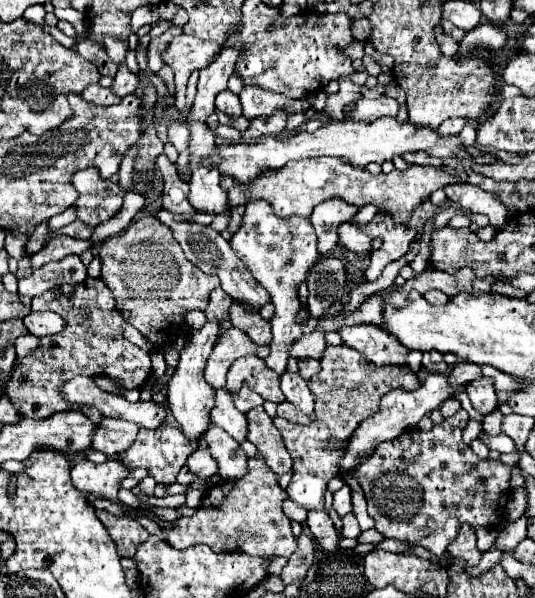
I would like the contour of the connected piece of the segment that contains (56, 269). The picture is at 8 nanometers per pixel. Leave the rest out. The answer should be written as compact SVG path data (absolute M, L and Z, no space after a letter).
M78 256L62 258L60 262L50 262L38 270L34 270L28 278L18 282L18 294L38 296L58 284L78 284L86 278L86 268L82 268L82 260Z

